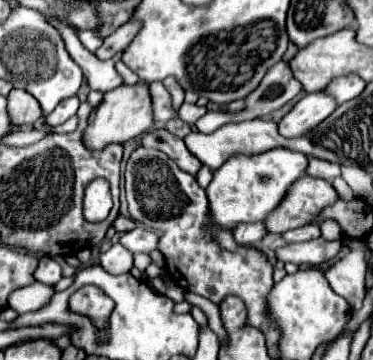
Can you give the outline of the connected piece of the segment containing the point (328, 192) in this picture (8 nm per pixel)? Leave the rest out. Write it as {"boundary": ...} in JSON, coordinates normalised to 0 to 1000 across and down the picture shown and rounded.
{"boundary":[[[812,486],[786,508],[764,558],[716,603],[716,636],[721,647],[764,647],[775,636],[845,619],[861,581],[898,558],[909,558],[909,536],[882,503]]]}

